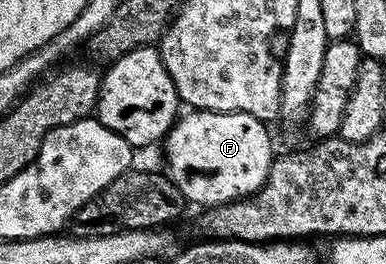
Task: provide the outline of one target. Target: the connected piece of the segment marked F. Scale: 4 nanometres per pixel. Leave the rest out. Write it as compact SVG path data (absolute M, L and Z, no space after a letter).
M187 110L164 140L166 163L170 166L168 178L180 189L187 204L199 203L202 209L255 195L276 158L266 127L269 126L263 120L239 111Z

